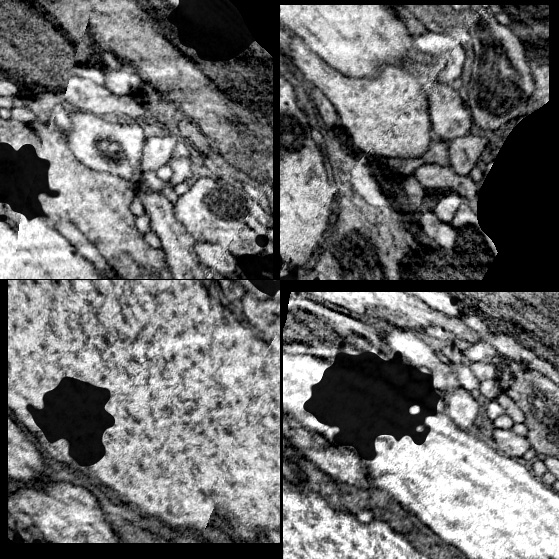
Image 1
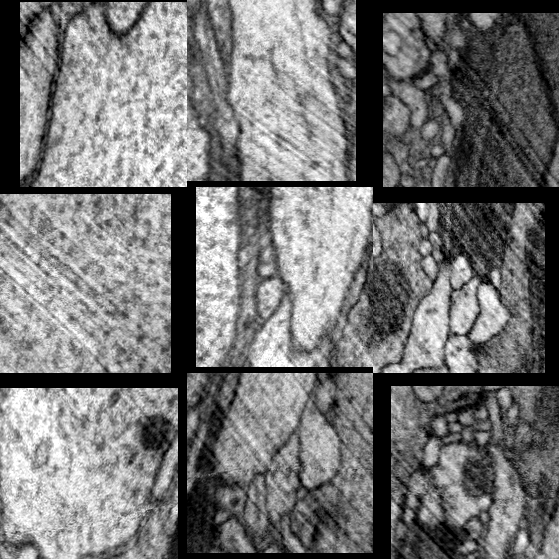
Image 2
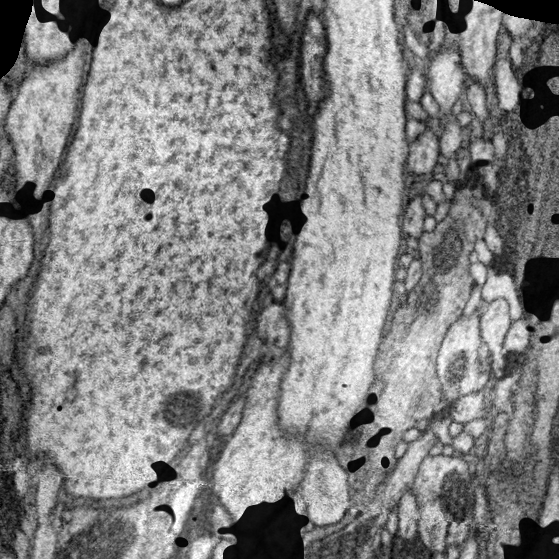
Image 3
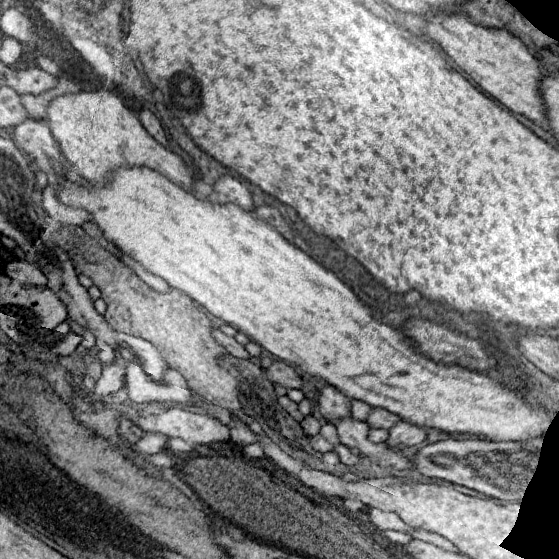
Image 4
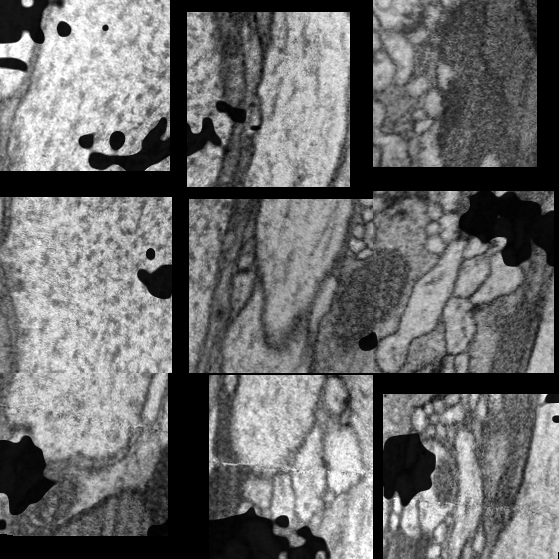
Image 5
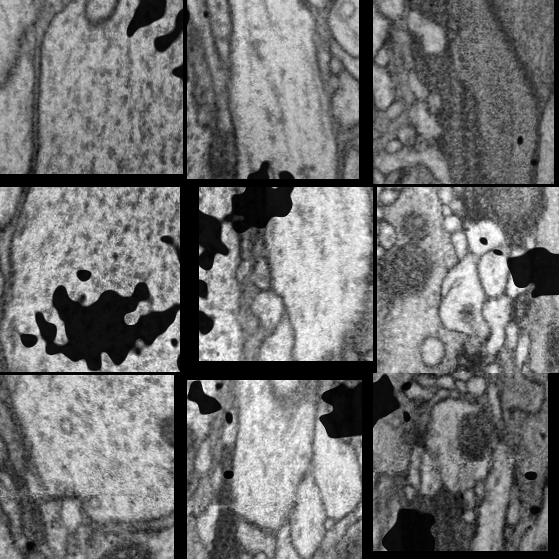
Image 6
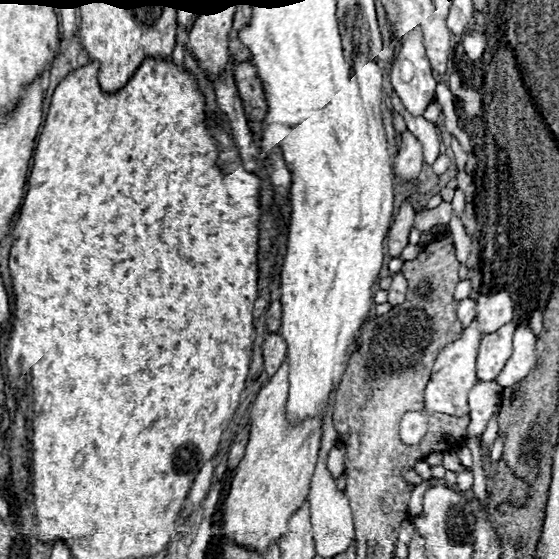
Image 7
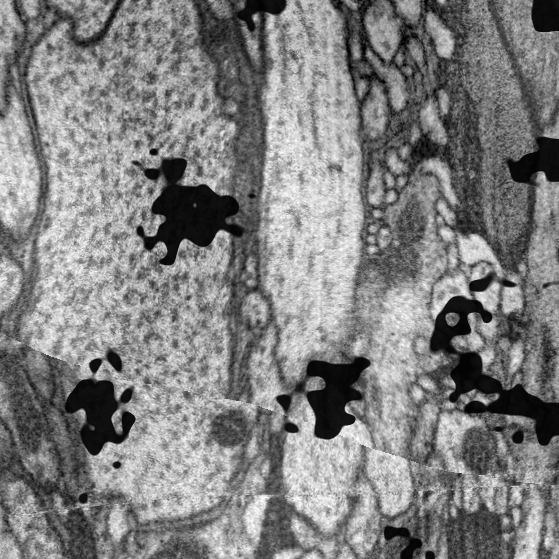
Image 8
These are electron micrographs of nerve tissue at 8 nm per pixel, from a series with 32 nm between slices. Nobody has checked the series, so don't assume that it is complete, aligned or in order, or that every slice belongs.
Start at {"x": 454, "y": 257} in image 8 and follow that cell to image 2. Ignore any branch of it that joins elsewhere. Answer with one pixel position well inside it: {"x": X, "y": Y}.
{"x": 430, "y": 266}

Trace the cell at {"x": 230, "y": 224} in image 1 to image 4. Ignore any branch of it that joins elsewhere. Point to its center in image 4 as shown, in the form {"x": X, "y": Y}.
{"x": 29, "y": 312}

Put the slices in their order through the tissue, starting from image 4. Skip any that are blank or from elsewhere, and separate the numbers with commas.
4, 1, 3, 8, 6, 7, 2, 5

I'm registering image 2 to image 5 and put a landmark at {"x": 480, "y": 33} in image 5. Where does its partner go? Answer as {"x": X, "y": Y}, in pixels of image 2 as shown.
{"x": 490, "y": 74}

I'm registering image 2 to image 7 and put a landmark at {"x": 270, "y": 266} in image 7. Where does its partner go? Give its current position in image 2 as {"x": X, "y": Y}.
{"x": 254, "y": 214}

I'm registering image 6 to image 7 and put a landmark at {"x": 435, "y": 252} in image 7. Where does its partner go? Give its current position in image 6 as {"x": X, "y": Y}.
{"x": 413, "y": 194}

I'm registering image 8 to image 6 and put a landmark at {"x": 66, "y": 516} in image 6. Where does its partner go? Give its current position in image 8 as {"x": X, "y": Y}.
{"x": 112, "y": 527}

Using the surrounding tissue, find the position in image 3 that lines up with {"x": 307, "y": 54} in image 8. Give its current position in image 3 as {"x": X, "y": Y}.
{"x": 364, "y": 92}

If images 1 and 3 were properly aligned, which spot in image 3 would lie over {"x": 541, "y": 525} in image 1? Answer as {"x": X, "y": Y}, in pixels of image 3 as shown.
{"x": 358, "y": 298}

